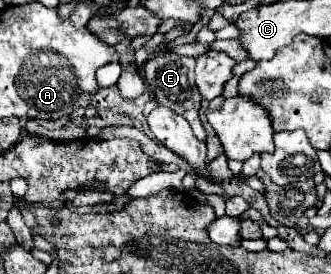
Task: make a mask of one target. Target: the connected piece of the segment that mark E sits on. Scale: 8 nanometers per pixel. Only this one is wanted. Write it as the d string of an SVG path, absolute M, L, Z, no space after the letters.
M165 51L159 57L147 61L145 67L143 67L143 71L145 71L145 81L147 81L149 89L155 93L157 103L161 103L161 105L173 109L175 113L183 115L191 123L197 139L205 141L207 133L205 133L203 125L201 125L201 119L199 119L199 109L201 109L203 97L199 95L199 89L195 87L193 67L195 67L195 59L193 57L179 57L179 55L171 53L171 51Z

